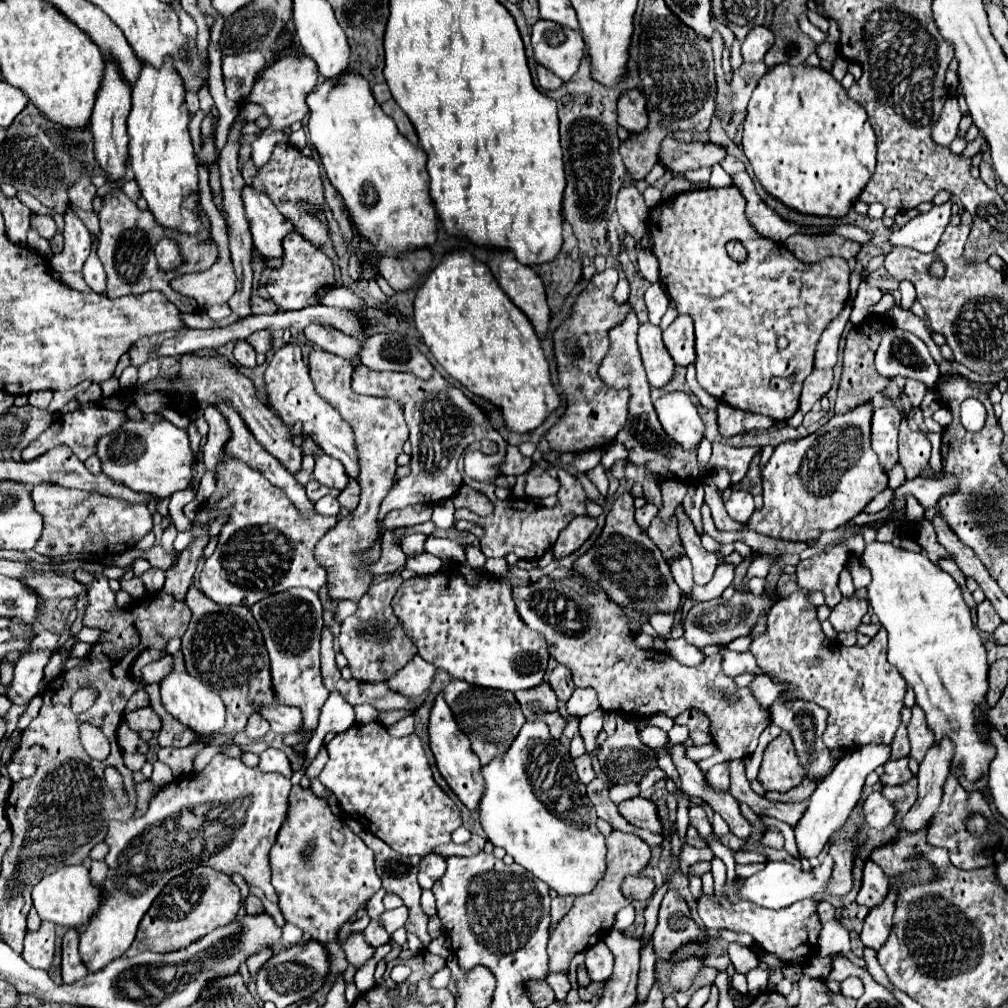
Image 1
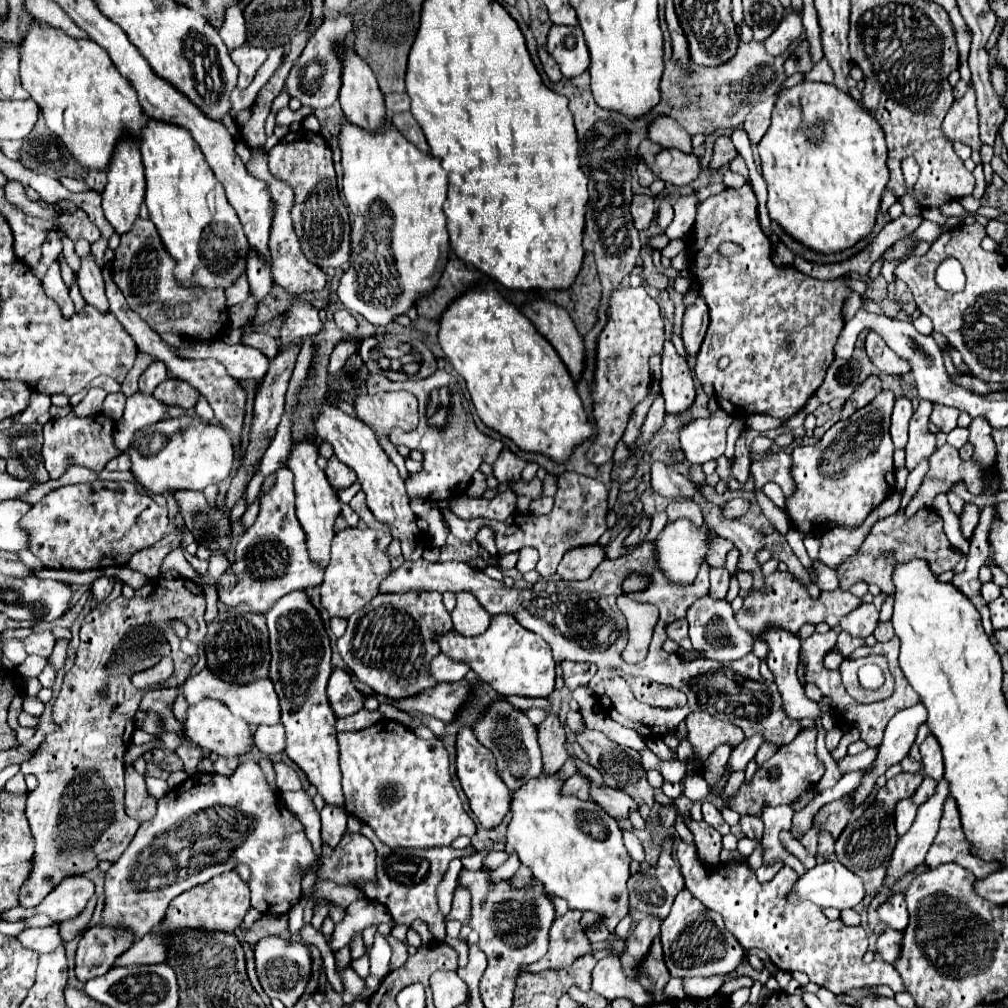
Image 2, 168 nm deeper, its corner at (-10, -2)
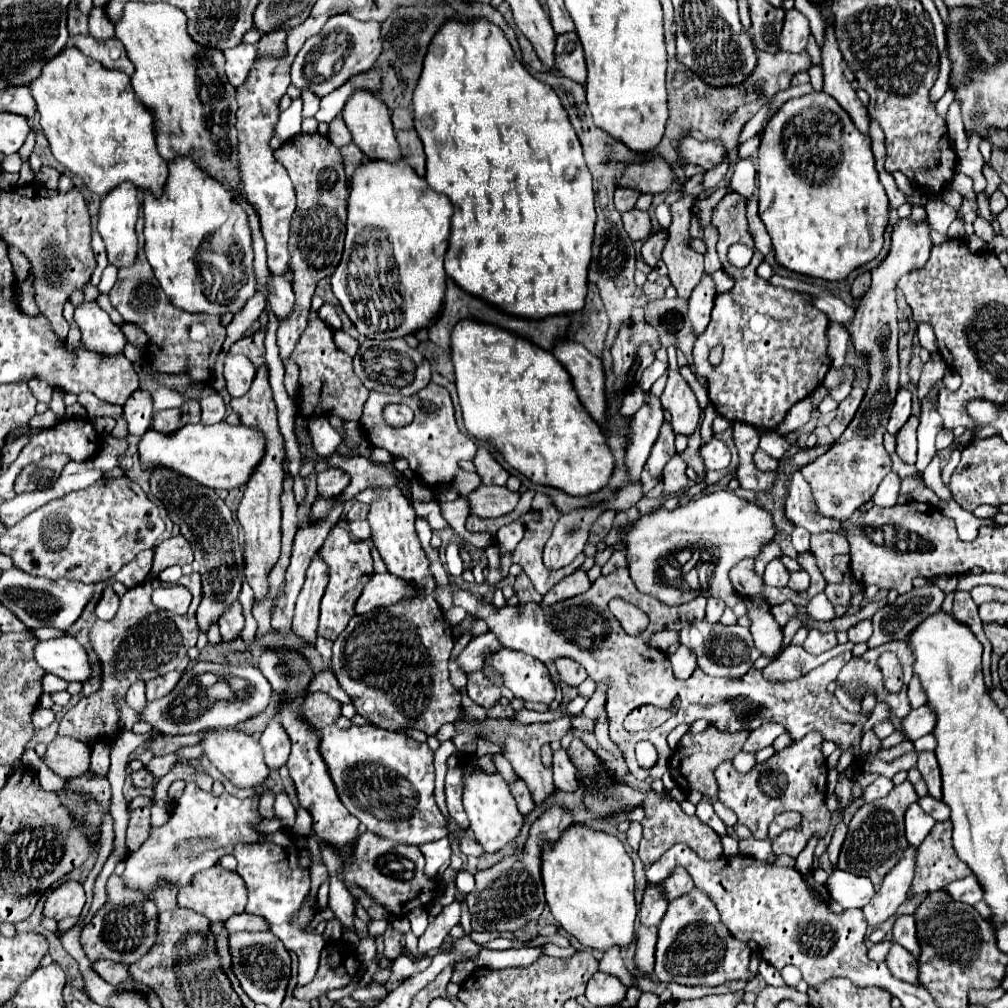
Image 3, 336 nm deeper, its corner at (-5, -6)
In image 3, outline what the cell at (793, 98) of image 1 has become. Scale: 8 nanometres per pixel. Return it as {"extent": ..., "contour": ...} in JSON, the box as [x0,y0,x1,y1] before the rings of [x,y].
{"extent":[757,91,889,281],"contour":[[[813,91],[779,107],[761,133],[757,180],[759,217],[771,235],[775,259],[787,269],[827,281],[843,281],[853,269],[879,255],[889,221],[889,201],[875,169],[871,139],[855,127],[831,95]]]}

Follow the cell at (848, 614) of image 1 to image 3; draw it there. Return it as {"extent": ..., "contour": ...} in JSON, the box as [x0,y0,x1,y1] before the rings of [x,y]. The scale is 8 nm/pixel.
{"extent":[847,619,873,643],"contour":[[[869,619],[859,621],[857,625],[853,625],[853,627],[847,631],[851,643],[863,643],[863,641],[867,641],[867,639],[871,637],[871,633],[873,633],[873,627],[871,627],[871,621],[869,621]]]}

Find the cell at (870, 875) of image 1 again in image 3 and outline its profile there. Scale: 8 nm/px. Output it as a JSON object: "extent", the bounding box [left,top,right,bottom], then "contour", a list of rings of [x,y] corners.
{"extent":[893,915,917,955],"contour":[[[899,915],[893,925],[893,941],[903,945],[909,953],[917,955],[917,937],[915,937],[915,923],[911,915]]]}

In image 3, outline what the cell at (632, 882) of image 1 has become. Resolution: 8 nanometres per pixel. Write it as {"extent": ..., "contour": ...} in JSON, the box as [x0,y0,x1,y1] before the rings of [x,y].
{"extent":[659,867,695,901],"contour":[[[683,867],[673,869],[673,873],[671,873],[667,879],[663,879],[659,885],[661,885],[661,889],[663,889],[667,901],[679,899],[681,895],[687,895],[687,893],[695,887],[691,875],[689,875]]]}

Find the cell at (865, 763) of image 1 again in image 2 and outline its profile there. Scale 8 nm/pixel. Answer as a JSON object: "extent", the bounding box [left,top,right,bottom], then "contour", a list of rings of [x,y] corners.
{"extent":[852,703,927,807],"contour":[[[922,703],[908,707],[904,711],[900,711],[886,727],[884,733],[884,741],[878,747],[878,757],[874,761],[874,769],[868,771],[862,779],[862,785],[852,793],[854,797],[854,807],[858,807],[872,791],[872,787],[876,785],[876,779],[880,775],[886,773],[886,769],[894,763],[900,763],[904,759],[904,755],[908,755],[918,727],[927,720],[927,710]]]}

